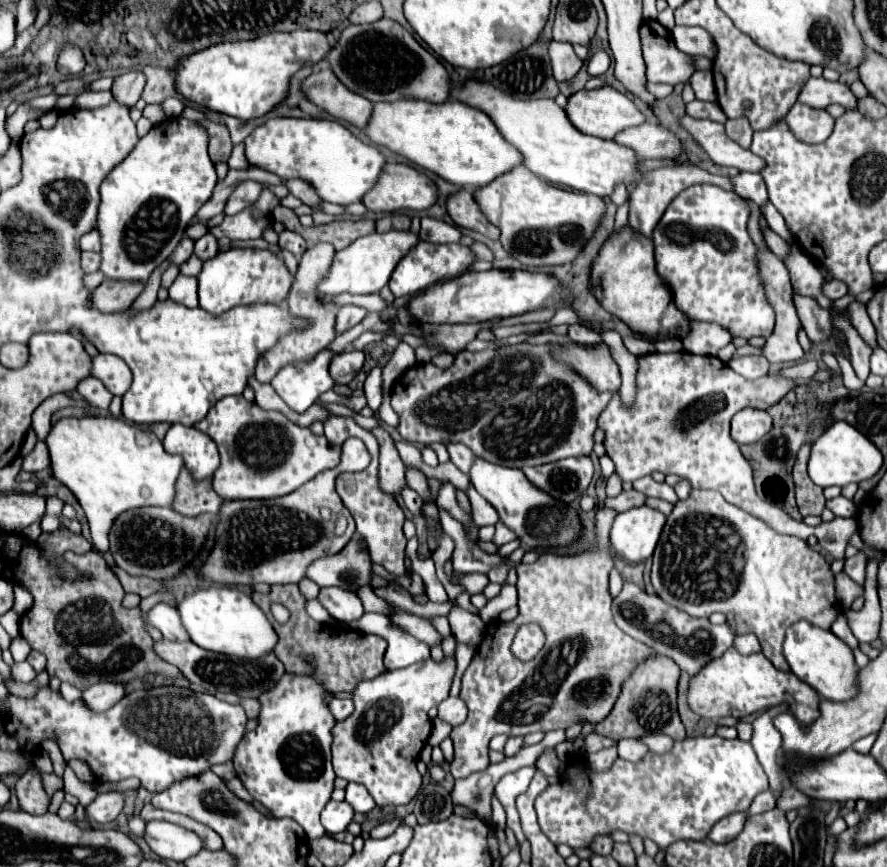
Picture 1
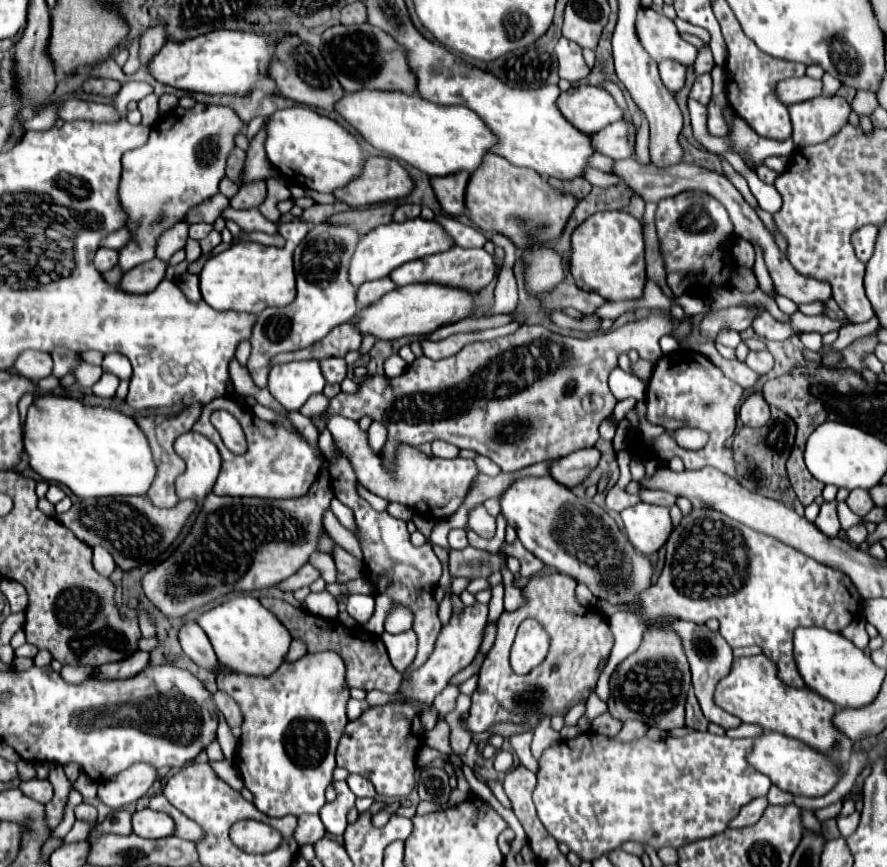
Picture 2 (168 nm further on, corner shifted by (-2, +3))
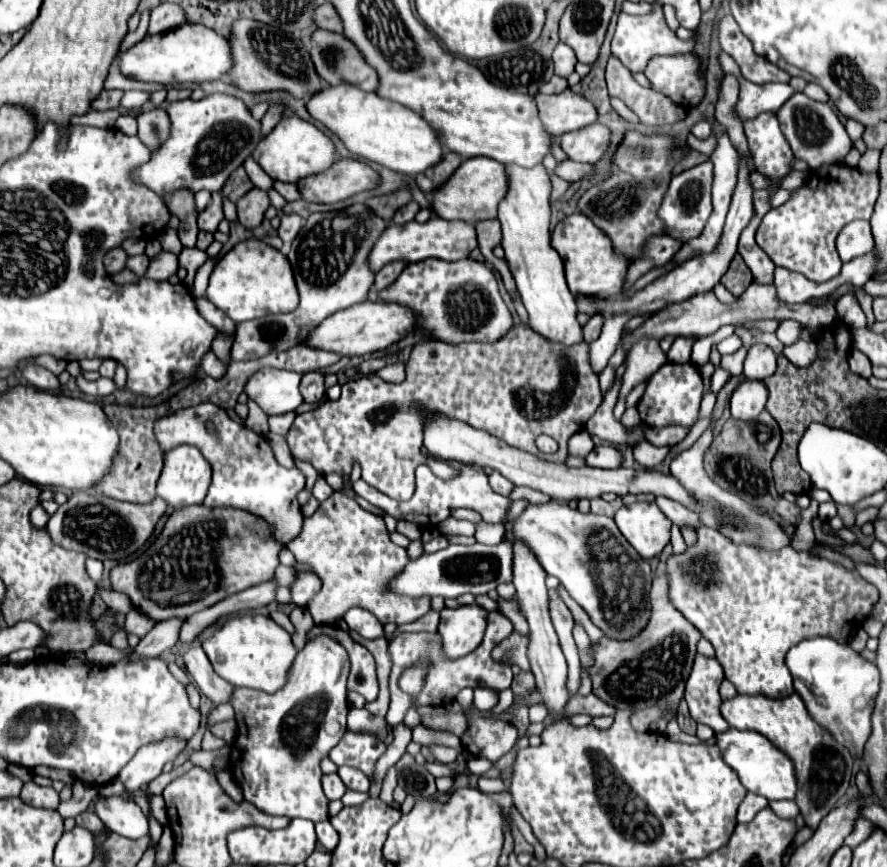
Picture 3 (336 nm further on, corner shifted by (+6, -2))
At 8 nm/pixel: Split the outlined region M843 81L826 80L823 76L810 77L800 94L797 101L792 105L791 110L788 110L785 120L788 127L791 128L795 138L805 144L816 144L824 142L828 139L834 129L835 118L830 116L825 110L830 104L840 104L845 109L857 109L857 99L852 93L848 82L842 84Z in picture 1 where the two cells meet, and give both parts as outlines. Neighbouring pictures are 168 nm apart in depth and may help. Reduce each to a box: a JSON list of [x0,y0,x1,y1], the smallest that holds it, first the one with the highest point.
[[797,76,857,109],[783,101,835,144]]

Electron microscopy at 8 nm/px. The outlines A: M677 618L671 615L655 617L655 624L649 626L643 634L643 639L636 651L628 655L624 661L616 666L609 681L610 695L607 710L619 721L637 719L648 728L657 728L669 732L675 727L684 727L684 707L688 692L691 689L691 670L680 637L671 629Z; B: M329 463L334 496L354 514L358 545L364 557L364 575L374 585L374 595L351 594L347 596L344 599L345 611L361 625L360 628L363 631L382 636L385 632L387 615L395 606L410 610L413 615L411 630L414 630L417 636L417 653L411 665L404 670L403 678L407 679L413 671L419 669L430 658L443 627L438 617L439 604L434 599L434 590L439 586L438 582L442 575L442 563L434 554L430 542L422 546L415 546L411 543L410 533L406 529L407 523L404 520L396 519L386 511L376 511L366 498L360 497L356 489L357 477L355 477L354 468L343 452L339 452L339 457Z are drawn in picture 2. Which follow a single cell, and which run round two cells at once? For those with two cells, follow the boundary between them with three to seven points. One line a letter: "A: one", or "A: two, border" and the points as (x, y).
A: one
B: two, border (373, 595), (374, 607), (372, 615), (361, 625)

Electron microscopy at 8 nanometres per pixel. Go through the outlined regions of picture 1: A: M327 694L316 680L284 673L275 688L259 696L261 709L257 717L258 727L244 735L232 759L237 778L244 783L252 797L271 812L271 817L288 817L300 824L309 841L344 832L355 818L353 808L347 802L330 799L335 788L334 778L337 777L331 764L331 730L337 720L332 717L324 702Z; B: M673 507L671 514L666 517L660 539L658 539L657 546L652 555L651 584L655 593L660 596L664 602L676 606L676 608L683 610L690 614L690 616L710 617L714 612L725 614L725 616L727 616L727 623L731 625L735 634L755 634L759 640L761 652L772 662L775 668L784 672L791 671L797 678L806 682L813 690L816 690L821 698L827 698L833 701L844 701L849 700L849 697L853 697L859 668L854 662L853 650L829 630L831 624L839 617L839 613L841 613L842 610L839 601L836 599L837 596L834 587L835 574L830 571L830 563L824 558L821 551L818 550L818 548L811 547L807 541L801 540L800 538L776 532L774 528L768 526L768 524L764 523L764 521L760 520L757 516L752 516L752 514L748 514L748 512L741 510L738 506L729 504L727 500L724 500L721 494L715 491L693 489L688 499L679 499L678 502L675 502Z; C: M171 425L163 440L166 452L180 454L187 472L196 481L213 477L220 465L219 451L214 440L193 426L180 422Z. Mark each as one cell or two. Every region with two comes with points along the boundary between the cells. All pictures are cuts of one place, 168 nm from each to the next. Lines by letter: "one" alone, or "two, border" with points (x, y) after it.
A: two, border (330, 799), (320, 813), (320, 823), (327, 834)
B: two, border (828, 629), (817, 627), (803, 618), (796, 620), (785, 630), (781, 652), (790, 670)
C: one

